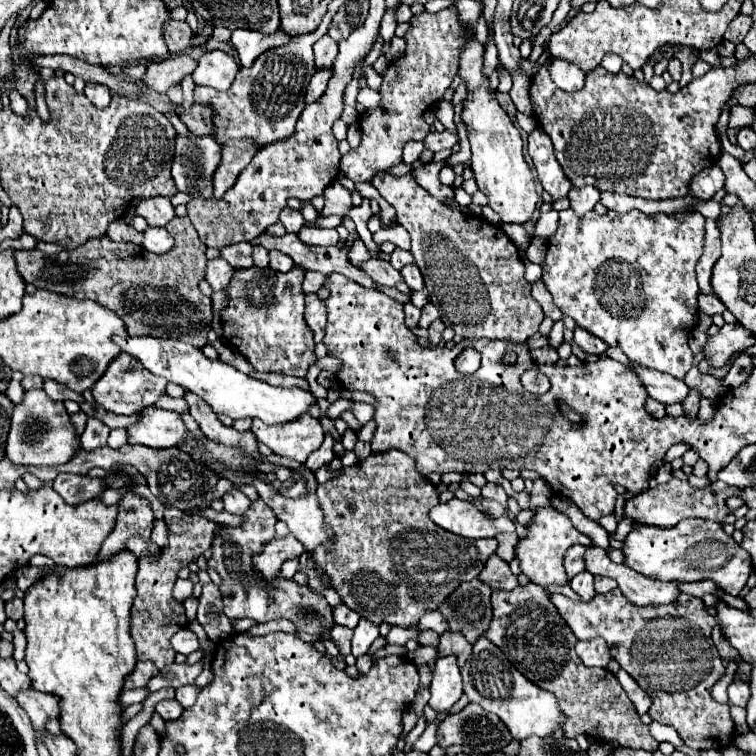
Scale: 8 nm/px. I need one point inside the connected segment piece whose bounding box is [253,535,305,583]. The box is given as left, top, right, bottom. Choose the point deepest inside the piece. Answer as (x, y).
(268, 562)

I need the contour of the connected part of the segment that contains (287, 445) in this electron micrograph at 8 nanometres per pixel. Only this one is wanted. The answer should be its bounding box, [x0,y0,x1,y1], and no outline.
[253,415,325,463]

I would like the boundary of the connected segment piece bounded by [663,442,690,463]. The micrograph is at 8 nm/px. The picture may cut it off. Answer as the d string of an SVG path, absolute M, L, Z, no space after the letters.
M677 443L669 448L667 451L663 461L671 463L673 460L682 457L682 455L689 449L690 447L686 443Z

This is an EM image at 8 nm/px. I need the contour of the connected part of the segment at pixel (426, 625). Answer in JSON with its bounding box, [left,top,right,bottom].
[421,611,447,635]

